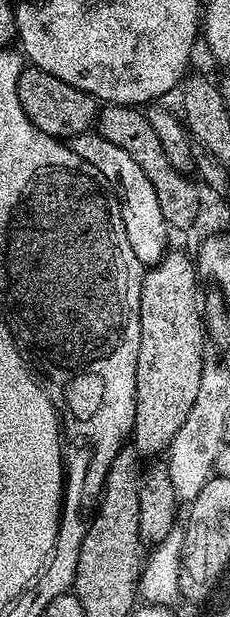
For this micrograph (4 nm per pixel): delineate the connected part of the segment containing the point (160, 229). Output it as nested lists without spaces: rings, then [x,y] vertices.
[[[95,130],[70,136],[67,143],[71,150],[75,150],[75,154],[91,162],[91,166],[95,166],[95,170],[99,170],[99,174],[103,174],[103,178],[107,178],[107,182],[115,189],[121,201],[123,230],[127,230],[127,242],[131,242],[131,250],[135,250],[135,258],[139,258],[142,266],[158,264],[165,253],[170,251],[171,229],[163,218],[159,198],[155,195],[155,186],[151,186],[151,178],[143,174],[143,169],[135,163],[135,158],[131,158],[131,154],[127,154],[127,150],[123,150],[123,146],[115,146],[115,142],[107,142],[107,138],[103,138]]]

